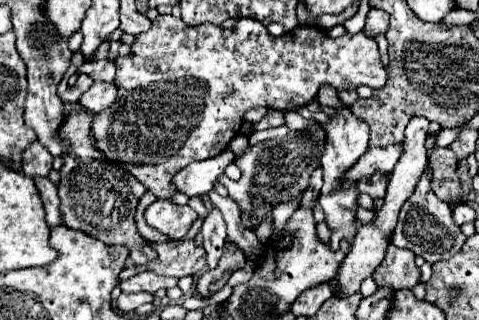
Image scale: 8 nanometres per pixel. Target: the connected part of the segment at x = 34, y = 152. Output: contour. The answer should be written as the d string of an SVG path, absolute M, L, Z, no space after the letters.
M35 141L23 153L23 173L27 177L47 177L51 171L51 161L51 153L47 153L47 149Z

